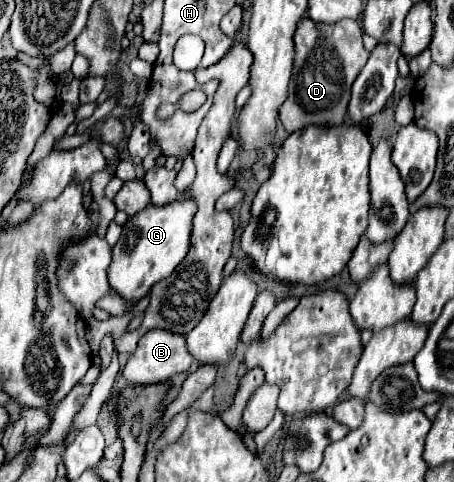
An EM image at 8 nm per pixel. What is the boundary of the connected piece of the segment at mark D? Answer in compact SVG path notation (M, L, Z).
M303 16L299 20L293 36L295 62L287 90L289 94L279 108L279 120L289 134L307 126L339 126L345 122L351 84L369 58L361 36L363 30L357 20L345 18L343 22L335 22L329 26L313 22L309 16Z

